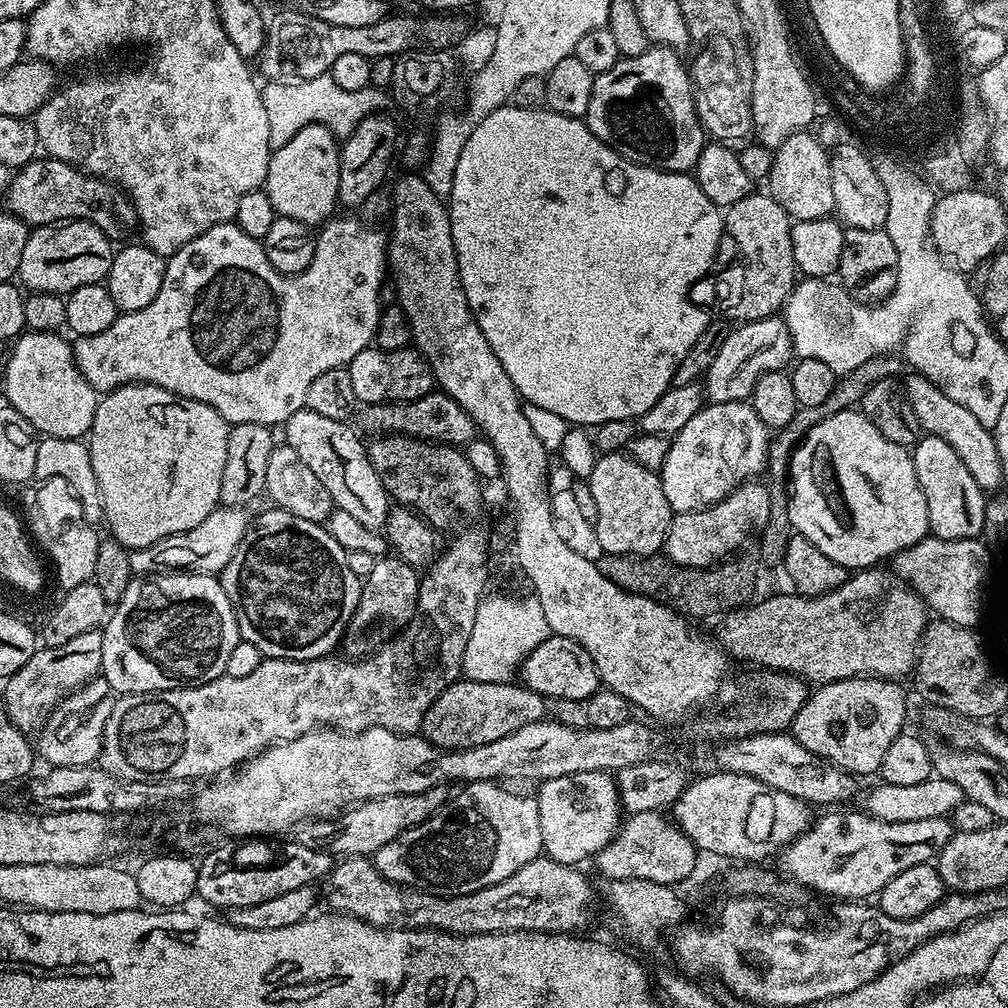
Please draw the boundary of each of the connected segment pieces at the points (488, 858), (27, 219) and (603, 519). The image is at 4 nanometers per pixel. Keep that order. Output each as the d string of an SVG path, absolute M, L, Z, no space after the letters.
M473 780L461 788L464 789L457 796L455 793L430 818L426 818L426 822L398 834L394 842L386 842L386 846L376 852L376 869L390 882L420 888L423 892L433 892L439 896L461 896L494 886L494 882L502 882L502 878L510 878L514 870L522 870L526 862L541 855L544 843L535 795L523 796L520 792L511 792L508 789L511 787L495 780Z
M40 158L31 160L25 168L19 169L9 179L8 188L2 194L3 207L21 222L29 226L47 226L70 220L91 220L92 224L101 228L103 232L111 233L113 216L124 228L137 227L136 211L132 208L131 200L116 187L113 181L103 180L101 176L89 176L80 168L75 168L73 164L67 164L61 160L51 158L42 160Z
M623 451L605 452L597 455L593 472L586 479L588 492L592 495L592 504L596 507L594 525L603 551L614 556L651 556L659 553L674 515L670 502L666 502L666 490L662 490L659 475L646 466L634 462Z

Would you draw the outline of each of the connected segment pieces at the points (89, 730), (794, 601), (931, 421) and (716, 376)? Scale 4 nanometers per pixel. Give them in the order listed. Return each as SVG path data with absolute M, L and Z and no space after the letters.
M103 678L89 680L83 688L70 696L65 696L56 709L49 713L44 727L38 733L38 756L45 760L45 765L61 768L62 766L95 765L100 759L100 747L104 745L106 718L117 702L110 682Z
M873 566L853 571L842 586L821 596L768 596L761 604L752 602L743 608L734 608L723 613L720 629L714 632L715 639L733 661L761 664L761 669L787 672L816 686L857 678L899 681L900 676L907 672L909 675L916 667L920 636L930 619L930 612L907 584L897 580L891 571L880 570Z
M923 374L915 375L909 380L905 379L903 386L908 401L914 406L914 414L920 423L921 433L937 436L942 438L942 442L947 442L958 453L958 458L962 458L974 482L978 482L978 486L984 489L985 493L995 493L999 489L996 487L1000 483L1005 483L1006 477L1002 474L1002 458L998 458L998 446L993 429L978 422L978 418L970 414L966 406L954 402L954 398L947 396L939 384L935 384Z
M779 315L741 323L729 331L726 342L722 342L722 351L702 377L707 399L714 404L748 400L762 374L787 369L793 356L792 335Z

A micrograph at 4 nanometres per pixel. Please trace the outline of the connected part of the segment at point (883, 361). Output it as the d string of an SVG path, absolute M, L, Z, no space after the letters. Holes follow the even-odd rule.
M895 353L871 356L860 366L848 372L846 376L839 377L829 397L821 401L821 405L797 408L794 418L786 426L777 429L777 432L769 439L766 483L770 494L770 513L764 526L758 534L758 550L761 560L768 566L779 567L785 558L786 547L790 538L794 535L794 529L790 522L788 502L788 473L791 467L792 451L803 440L809 430L819 422L825 421L833 414L838 414L844 409L855 407L863 398L866 390L880 380L888 380L901 375L905 361ZM902 360L902 361L901 361ZM904 363L904 364L903 364ZM768 476L768 477L767 477Z

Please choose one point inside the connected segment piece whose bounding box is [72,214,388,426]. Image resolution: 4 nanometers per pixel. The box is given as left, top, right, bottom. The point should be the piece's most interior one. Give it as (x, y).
(227, 330)

